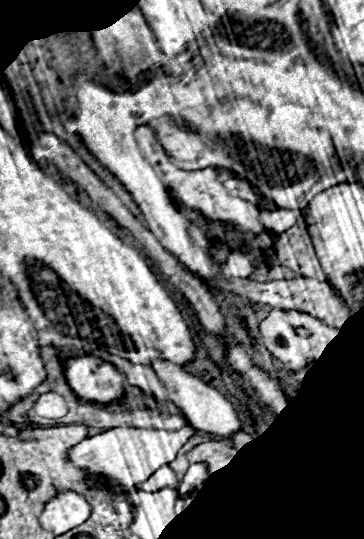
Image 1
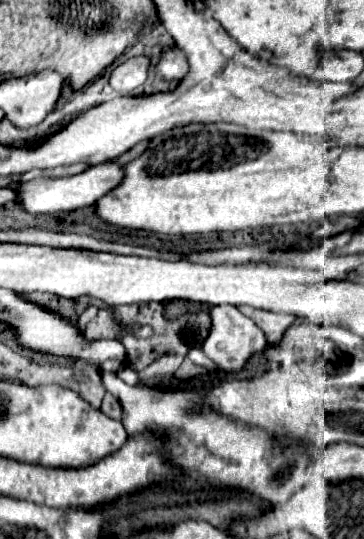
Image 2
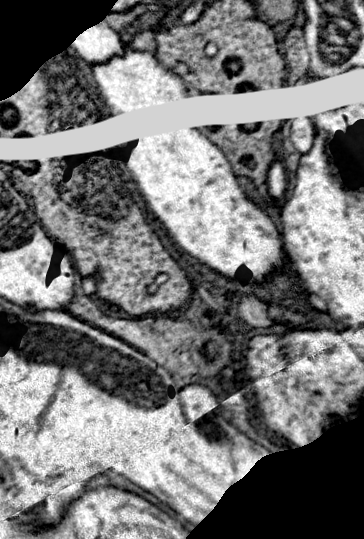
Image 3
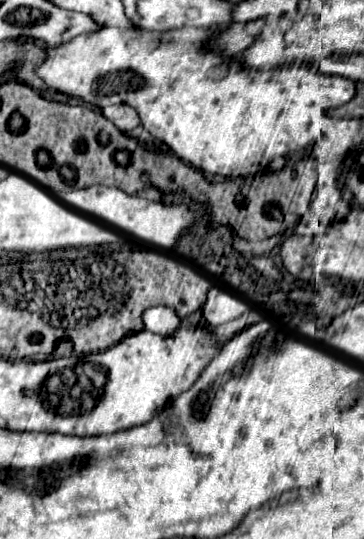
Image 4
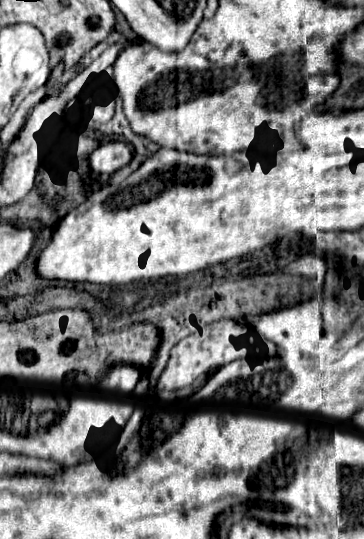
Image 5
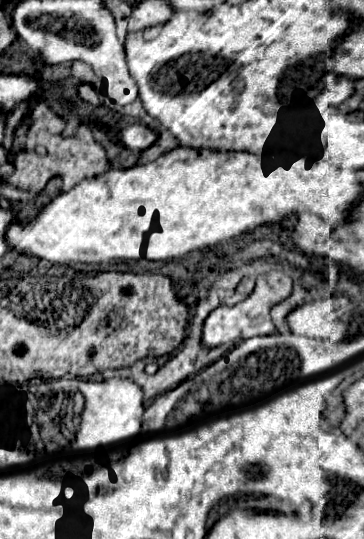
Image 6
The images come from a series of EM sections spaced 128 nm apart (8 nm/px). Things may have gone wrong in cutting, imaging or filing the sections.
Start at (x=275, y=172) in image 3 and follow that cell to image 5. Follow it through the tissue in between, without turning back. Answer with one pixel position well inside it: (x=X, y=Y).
(x=111, y=158)

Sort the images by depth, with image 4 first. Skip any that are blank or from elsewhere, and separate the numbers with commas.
4, 3, 6, 5, 1, 2

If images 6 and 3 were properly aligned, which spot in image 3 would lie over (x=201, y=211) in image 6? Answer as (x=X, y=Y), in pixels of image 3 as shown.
(x=236, y=255)

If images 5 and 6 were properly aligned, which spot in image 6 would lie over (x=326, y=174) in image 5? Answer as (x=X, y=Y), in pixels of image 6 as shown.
(x=341, y=176)

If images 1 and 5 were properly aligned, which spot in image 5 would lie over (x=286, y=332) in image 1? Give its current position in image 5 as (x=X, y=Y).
(x=27, y=362)

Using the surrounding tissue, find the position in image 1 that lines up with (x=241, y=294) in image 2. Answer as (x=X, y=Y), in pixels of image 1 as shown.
(x=145, y=178)

